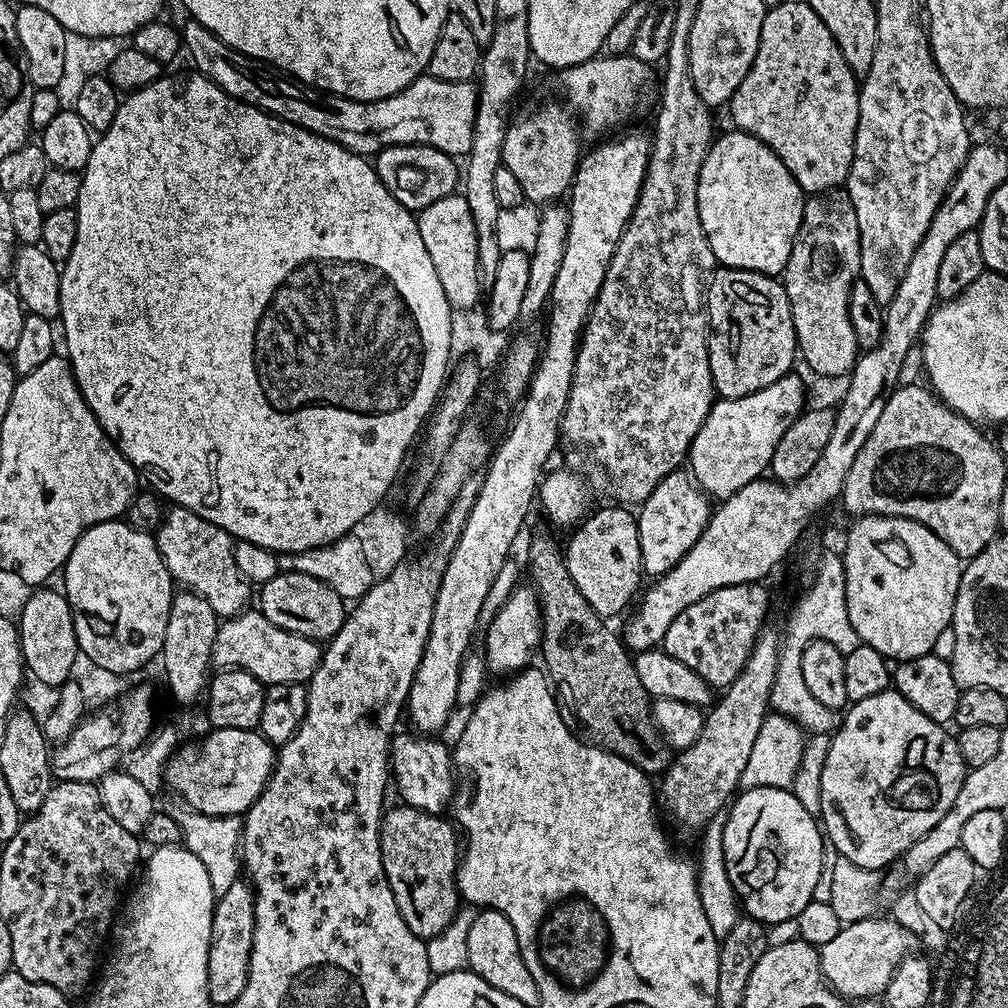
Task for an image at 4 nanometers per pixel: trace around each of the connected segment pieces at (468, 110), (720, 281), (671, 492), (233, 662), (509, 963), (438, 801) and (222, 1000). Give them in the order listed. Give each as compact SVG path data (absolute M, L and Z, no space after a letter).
M188 18L185 21L182 44L192 55L199 75L217 84L236 100L253 104L271 116L341 144L346 150L365 158L375 157L384 149L399 144L434 147L453 158L467 157L471 150L478 89L475 83L446 82L425 74L393 96L381 100L351 100L313 88L297 76L234 50L197 20Z
M717 267L712 281L706 284L706 315L708 318L708 357L712 386L717 397L725 400L754 394L788 375L793 368L788 365L788 356L798 356L796 327L791 318L791 302L779 279L763 272L747 272L745 268Z
M677 470L666 474L658 486L639 505L636 521L640 539L640 567L652 578L669 572L678 561L698 542L702 530L708 525L710 515L709 497L703 488L692 479L687 471Z
M245 610L238 616L225 619L219 625L217 637L214 638L212 654L212 664L217 669L241 668L250 674L254 674L254 678L258 678L260 683L265 686L270 684L307 685L309 678L314 674L314 670L318 670L321 659L322 648L317 641L274 626L274 622L270 622L270 618L266 618L258 610Z
M480 910L477 913L472 916L472 925L466 938L467 967L490 986L510 994L510 998L518 998L518 1002L526 1006L539 1005L538 986L530 970L526 970L526 962L522 958L518 938L514 934L514 926L510 926L510 922L501 912Z
M400 730L392 737L390 776L394 781L394 788L400 791L400 796L404 799L401 801L407 807L417 808L423 812L443 813L445 811L443 808L449 803L448 808L454 800L454 792L452 796L454 765L449 745L440 738L429 738L424 734L408 732Z
M237 878L226 894L215 897L212 909L212 941L208 947L208 998L213 1005L231 1006L242 994L254 938L256 897L251 883Z

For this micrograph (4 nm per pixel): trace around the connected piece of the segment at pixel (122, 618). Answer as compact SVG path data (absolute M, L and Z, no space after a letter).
M123 519L107 520L101 524L96 524L90 530L83 532L70 554L70 558L64 563L62 577L64 576L64 585L62 591L68 597L68 604L72 607L72 617L74 618L74 630L76 631L76 641L80 647L80 652L84 653L91 661L98 663L105 670L131 674L139 668L144 668L152 659L154 661L161 655L163 650L163 639L166 633L167 618L170 616L171 602L174 595L174 581L168 573L166 564L163 562L162 554L156 545L156 538L153 533L139 532L134 530Z

